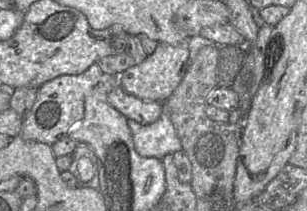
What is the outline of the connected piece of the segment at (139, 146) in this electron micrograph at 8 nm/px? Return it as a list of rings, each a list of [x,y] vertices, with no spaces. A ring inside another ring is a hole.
[[[166,111],[152,124],[142,125],[128,119],[128,126],[135,149],[142,157],[162,160],[166,155],[182,150],[181,141]]]

